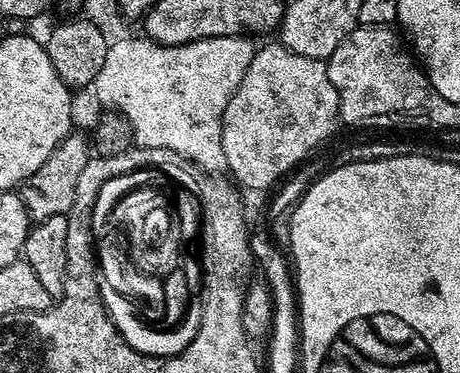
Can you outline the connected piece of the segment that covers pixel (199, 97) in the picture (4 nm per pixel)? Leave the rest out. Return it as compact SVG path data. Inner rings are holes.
M220 35L181 46L163 46L148 37L139 37L110 42L106 60L91 85L98 101L103 107L112 107L127 117L136 146L173 149L205 171L224 172L227 163L223 151L222 119L234 90L240 85L256 53L253 41L246 36Z

